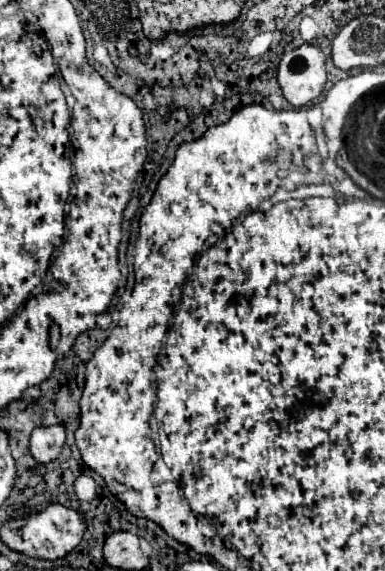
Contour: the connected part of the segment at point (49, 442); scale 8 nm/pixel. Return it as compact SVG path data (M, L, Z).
M58 423L58 425L50 425L50 427L38 427L38 429L34 429L32 439L30 439L32 457L38 463L48 463L60 453L60 447L64 445L64 441L66 441L64 425Z

